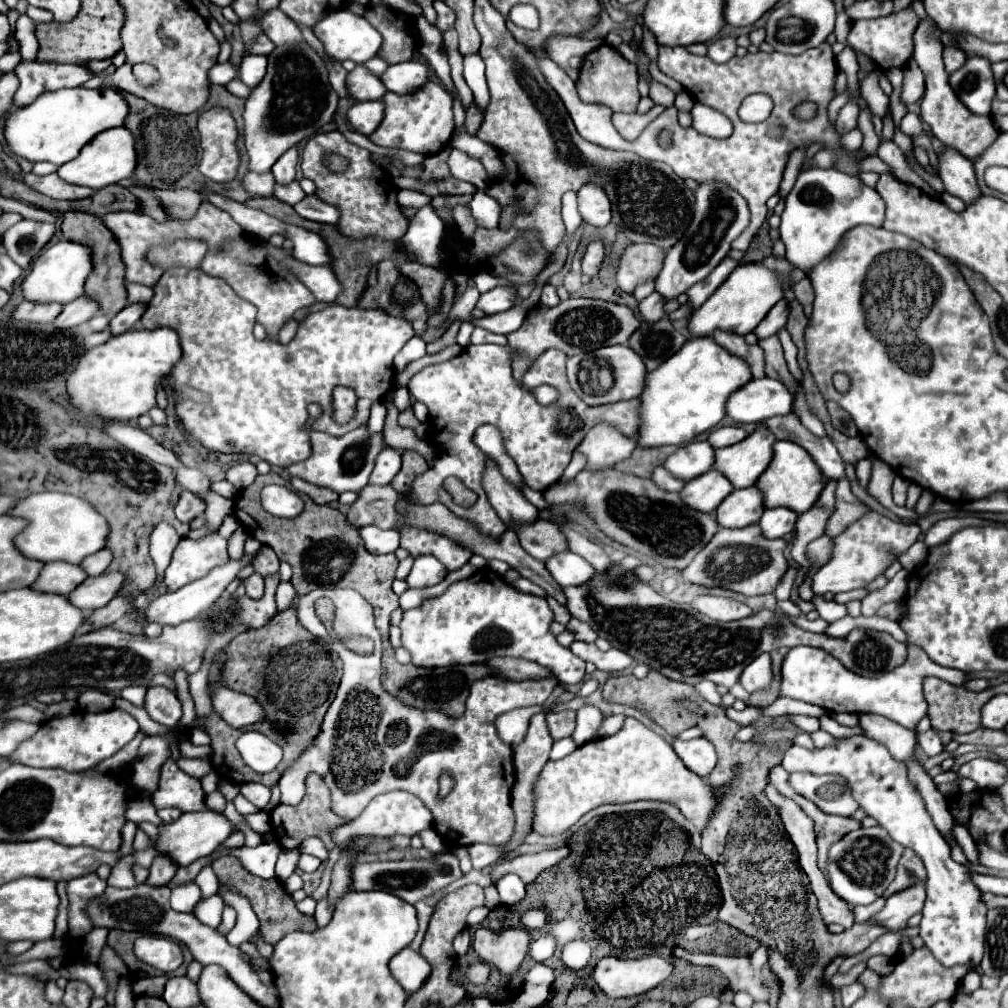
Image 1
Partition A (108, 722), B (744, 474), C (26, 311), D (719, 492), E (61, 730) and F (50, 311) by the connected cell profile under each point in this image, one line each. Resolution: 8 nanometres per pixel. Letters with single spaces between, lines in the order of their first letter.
A E
B
C F
D

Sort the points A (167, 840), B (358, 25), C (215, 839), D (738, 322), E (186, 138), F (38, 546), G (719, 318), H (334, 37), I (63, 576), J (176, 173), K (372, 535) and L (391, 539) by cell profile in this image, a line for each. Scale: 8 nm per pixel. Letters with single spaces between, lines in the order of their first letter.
A C
B H
D G
E J
F
I
K L

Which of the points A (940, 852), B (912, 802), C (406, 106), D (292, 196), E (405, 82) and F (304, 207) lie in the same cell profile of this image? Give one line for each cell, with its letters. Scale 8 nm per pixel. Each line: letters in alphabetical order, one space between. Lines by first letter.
A B
C
D
E
F

